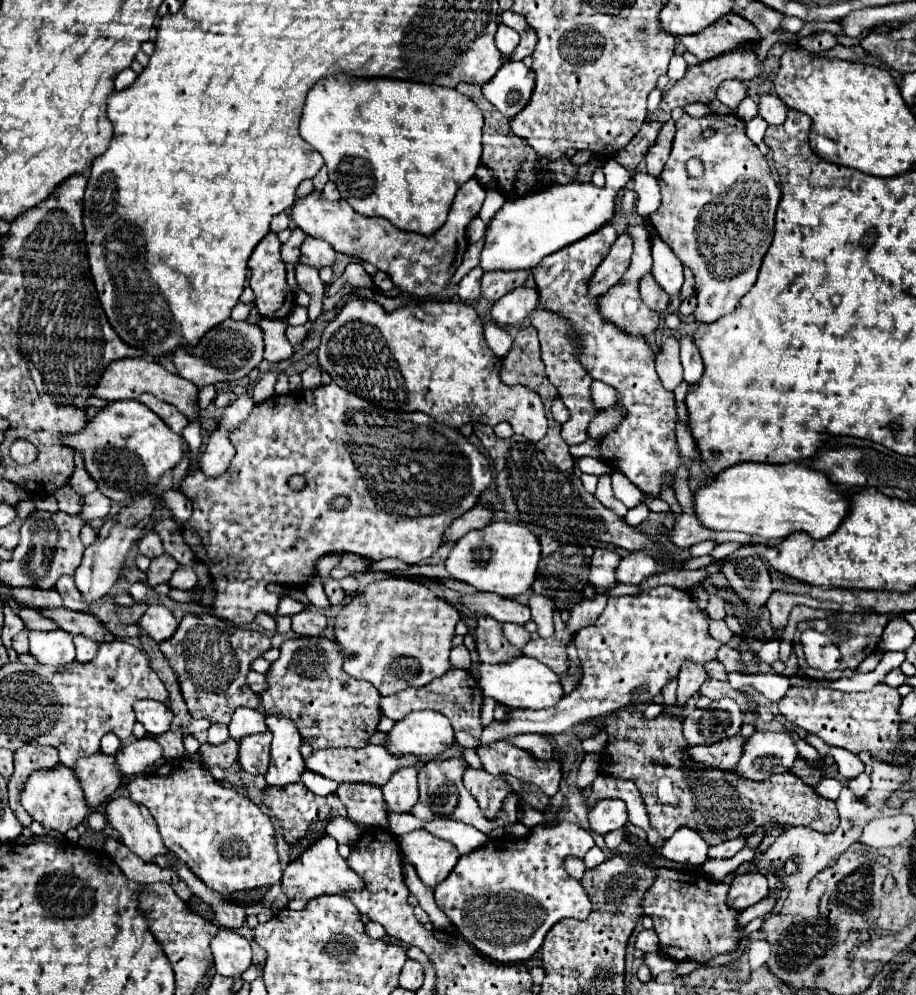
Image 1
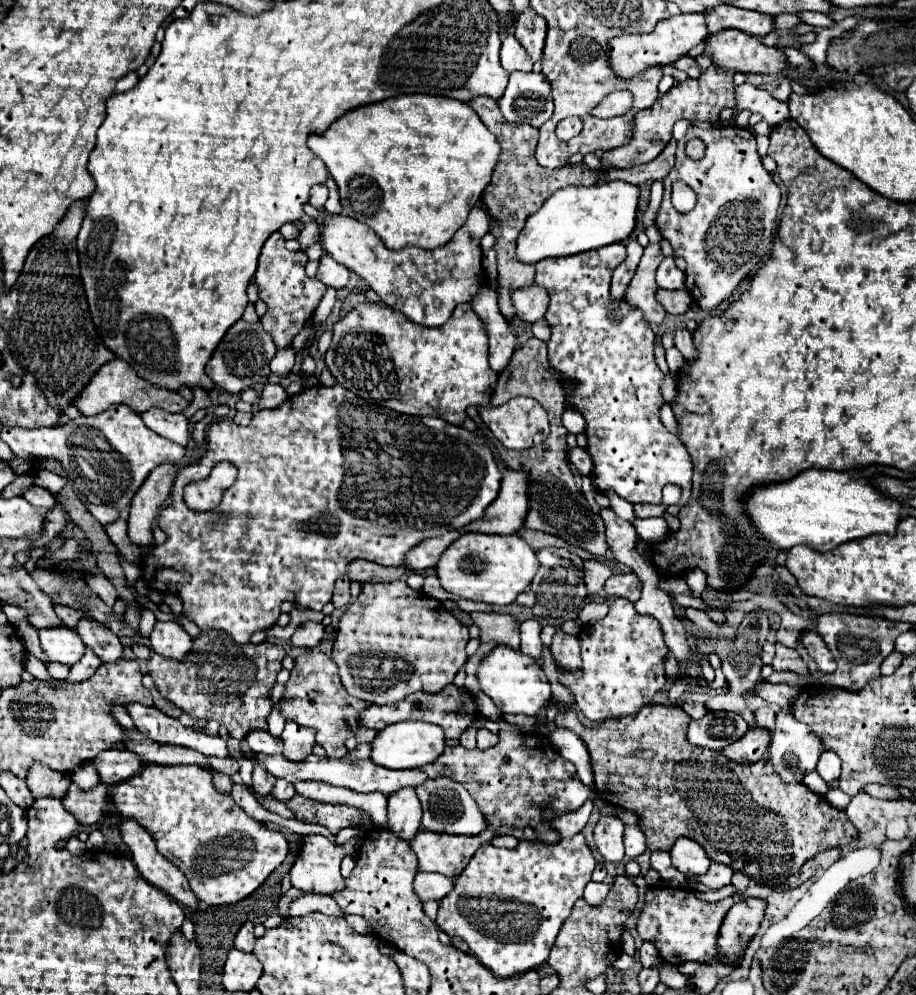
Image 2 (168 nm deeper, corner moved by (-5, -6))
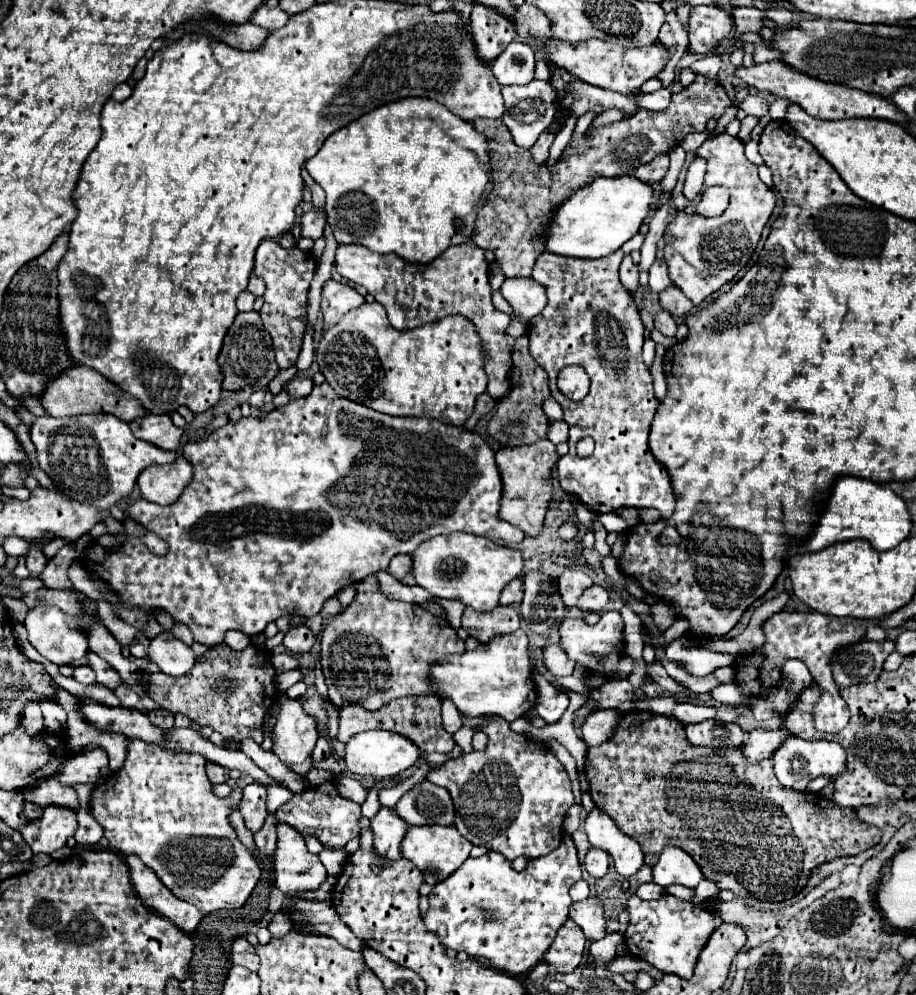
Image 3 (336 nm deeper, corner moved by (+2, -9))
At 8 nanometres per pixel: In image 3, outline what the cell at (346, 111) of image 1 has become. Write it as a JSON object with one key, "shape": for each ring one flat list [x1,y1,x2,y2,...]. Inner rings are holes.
{"shape":[[403,98,330,134,318,154,306,160,306,170,326,192,326,214,336,242,362,244,380,254,396,252,408,262,426,264,440,256,450,242,466,242,472,236,474,214,492,186,486,146,486,136,446,106,429,98]]}

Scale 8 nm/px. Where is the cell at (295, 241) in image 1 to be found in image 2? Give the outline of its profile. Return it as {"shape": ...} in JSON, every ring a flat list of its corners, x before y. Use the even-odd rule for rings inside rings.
{"shape":[[311,221,311,223,307,223,307,225,301,229,299,243,301,243,301,247,305,249,305,247,309,247,311,243,319,241,319,237,321,237,321,233,319,233,319,225,317,225,315,221]]}

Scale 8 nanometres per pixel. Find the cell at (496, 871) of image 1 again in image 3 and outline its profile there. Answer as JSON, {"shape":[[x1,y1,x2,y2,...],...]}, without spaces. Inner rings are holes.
{"shape":[[570,836,562,838,558,850,528,860,526,868,516,872,512,862,498,852,488,852,480,858,468,858,450,878,438,882,430,892,430,908,424,914,424,924,430,932,440,938,440,944,456,952,466,952,470,958,486,958,492,968,502,970,512,976,528,974,538,962,544,960,544,954,554,942,556,930,566,922,570,910,570,886,582,878,582,866,578,862,578,850]]}

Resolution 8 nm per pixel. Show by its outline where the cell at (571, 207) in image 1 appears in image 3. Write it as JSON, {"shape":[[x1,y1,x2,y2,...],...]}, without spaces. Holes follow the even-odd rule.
{"shape":[[634,176,620,178,596,178,592,184,578,188,566,198,544,226,544,246,558,256,576,258,602,258,616,252,628,242,644,222,648,208,654,202,654,190,650,184,640,182]]}

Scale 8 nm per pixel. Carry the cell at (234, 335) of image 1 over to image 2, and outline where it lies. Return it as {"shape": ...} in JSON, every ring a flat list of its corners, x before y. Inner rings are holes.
{"shape":[[239,319,225,333,223,341,215,349,211,361,207,363,205,373,211,377,211,381,217,387,221,387,229,393,241,393,271,373,269,361,275,357,275,353,277,353,277,347,275,347,271,335,263,329,263,325,259,321,257,323,245,323,243,319]]}

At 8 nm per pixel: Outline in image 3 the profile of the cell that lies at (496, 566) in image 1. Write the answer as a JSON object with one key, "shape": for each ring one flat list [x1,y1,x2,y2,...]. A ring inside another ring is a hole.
{"shape":[[450,534,450,536,430,538,430,540,422,542,422,546,418,546,418,550,414,550,412,558,414,558,412,574,414,574,418,586,426,588,432,596,460,600,460,602,464,602,466,606,472,606,478,612,494,610,500,604,500,592,514,578,520,578,522,576,522,566,524,566,524,560,522,560,522,552,520,550,494,544,488,538,474,536,474,534]]}

